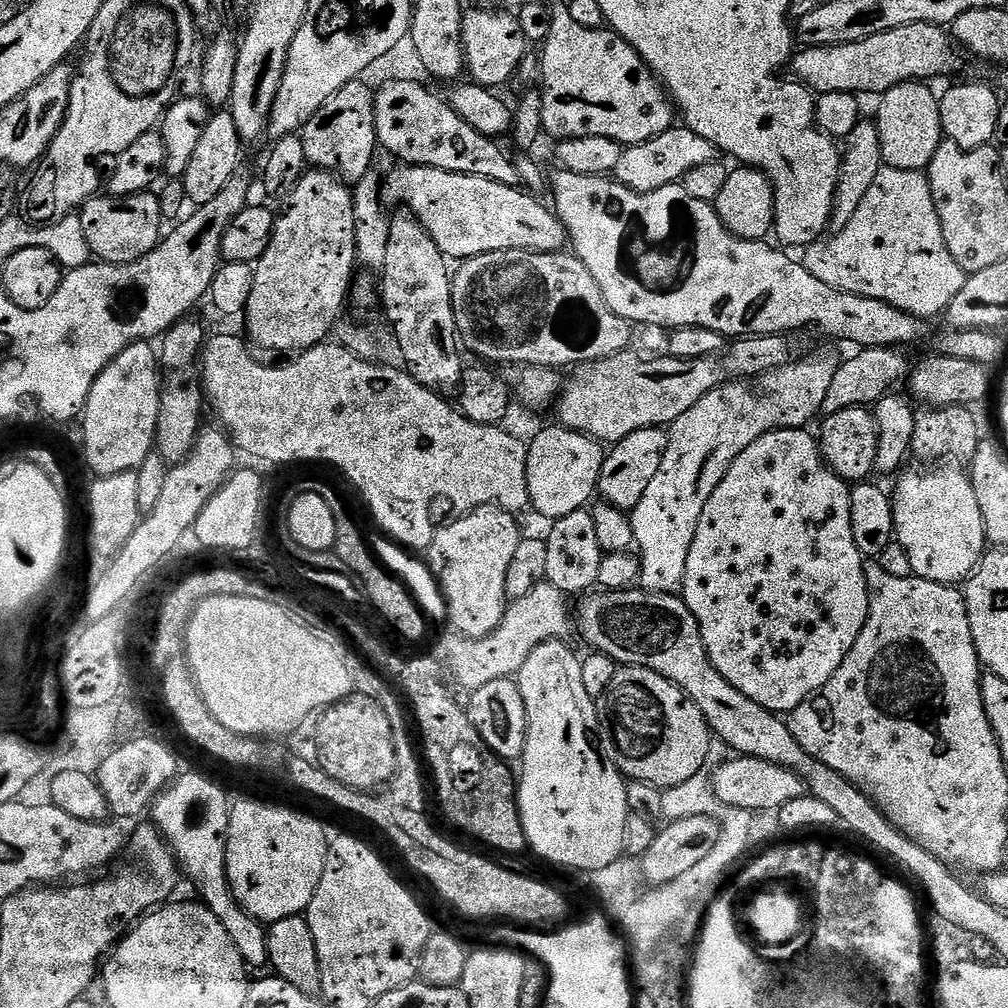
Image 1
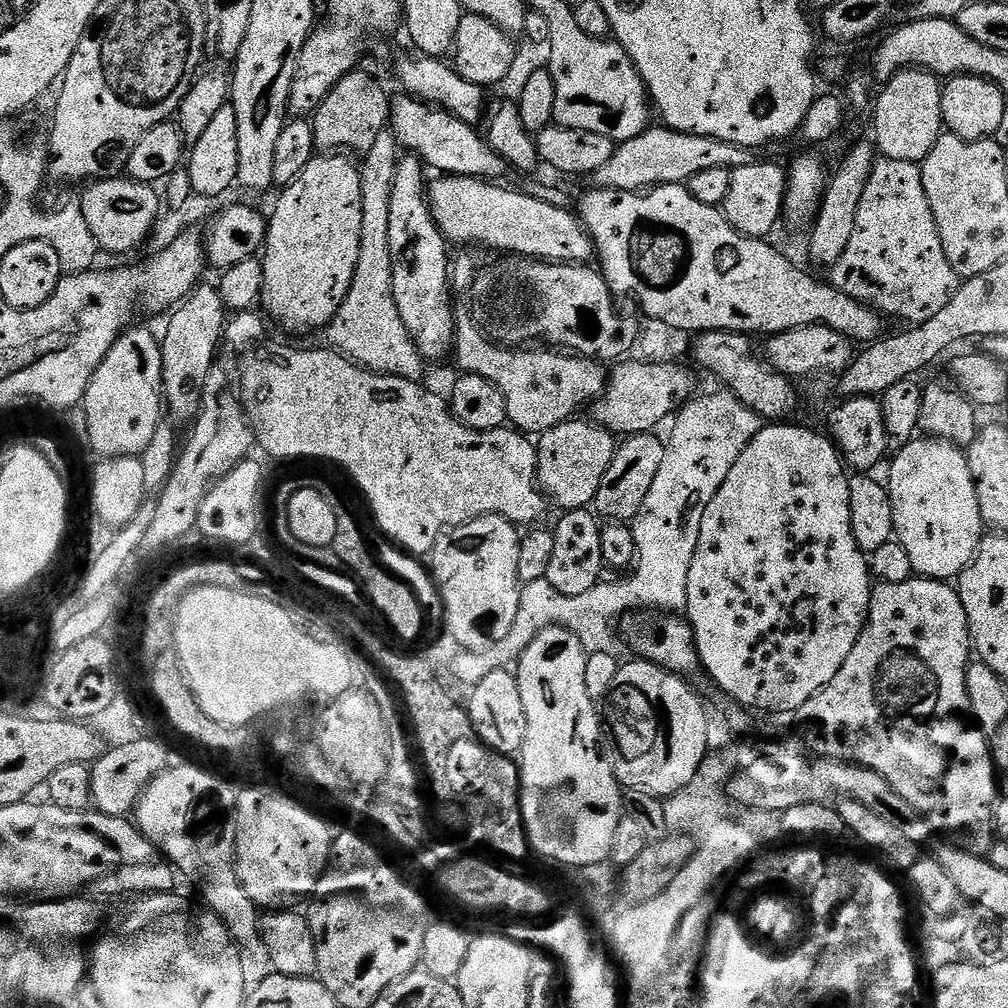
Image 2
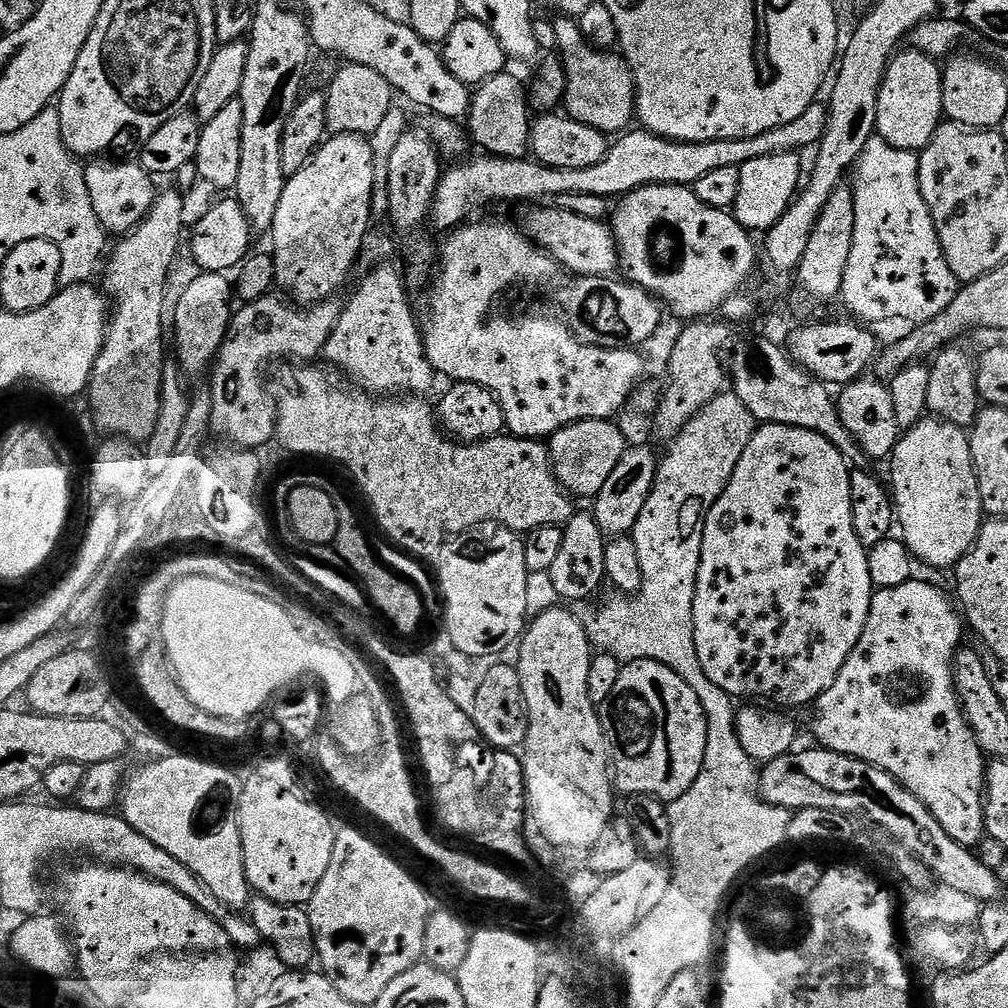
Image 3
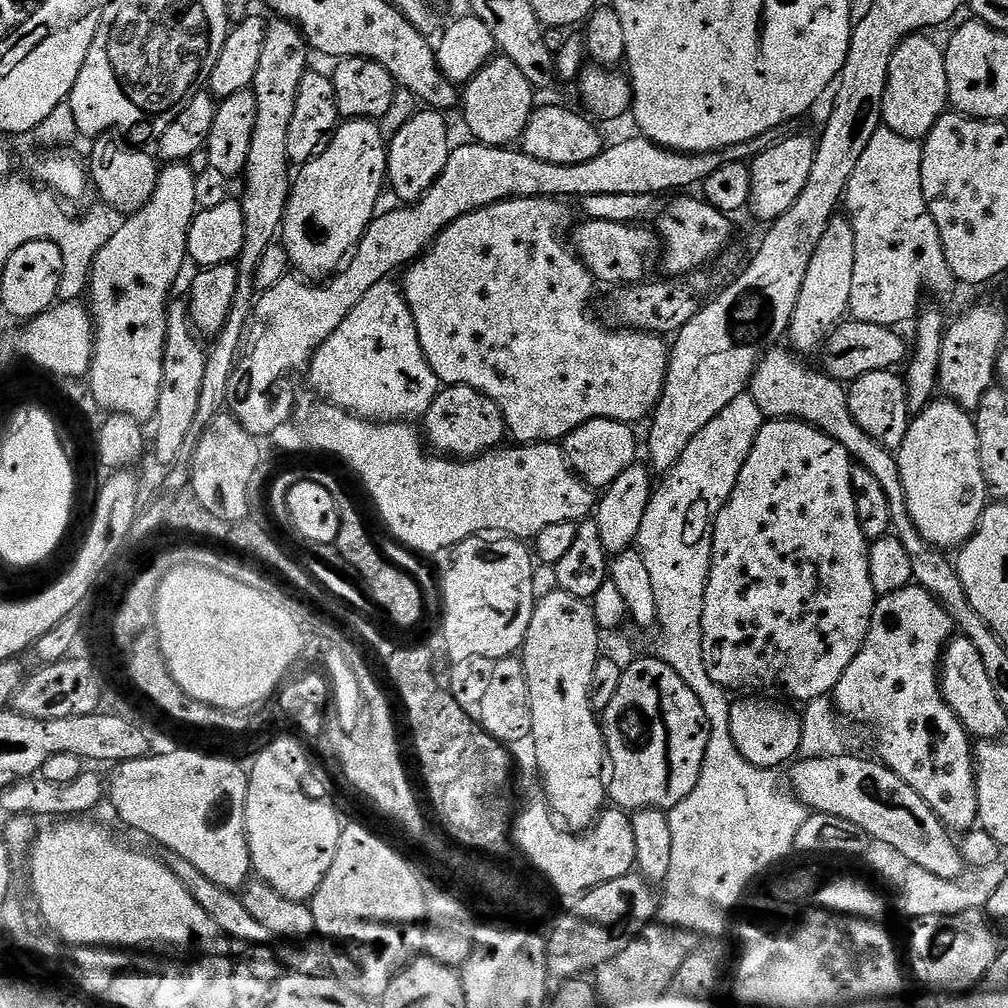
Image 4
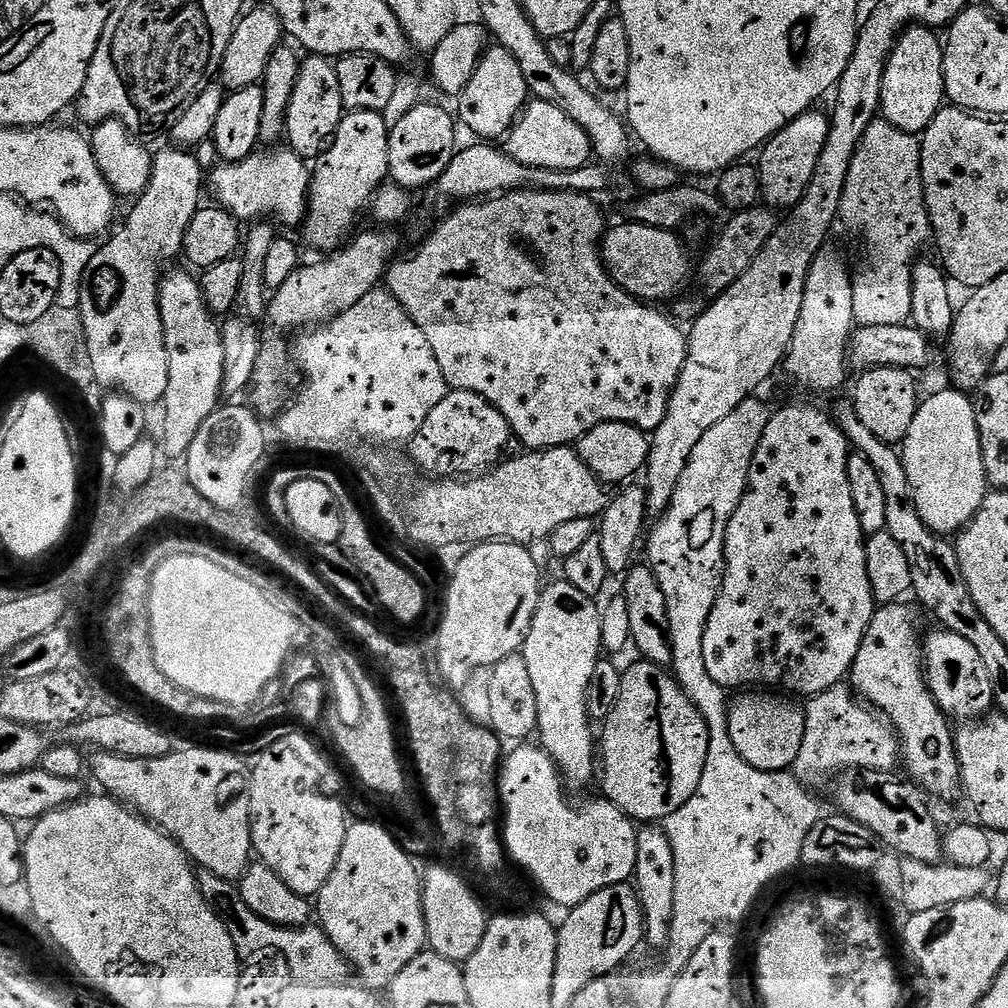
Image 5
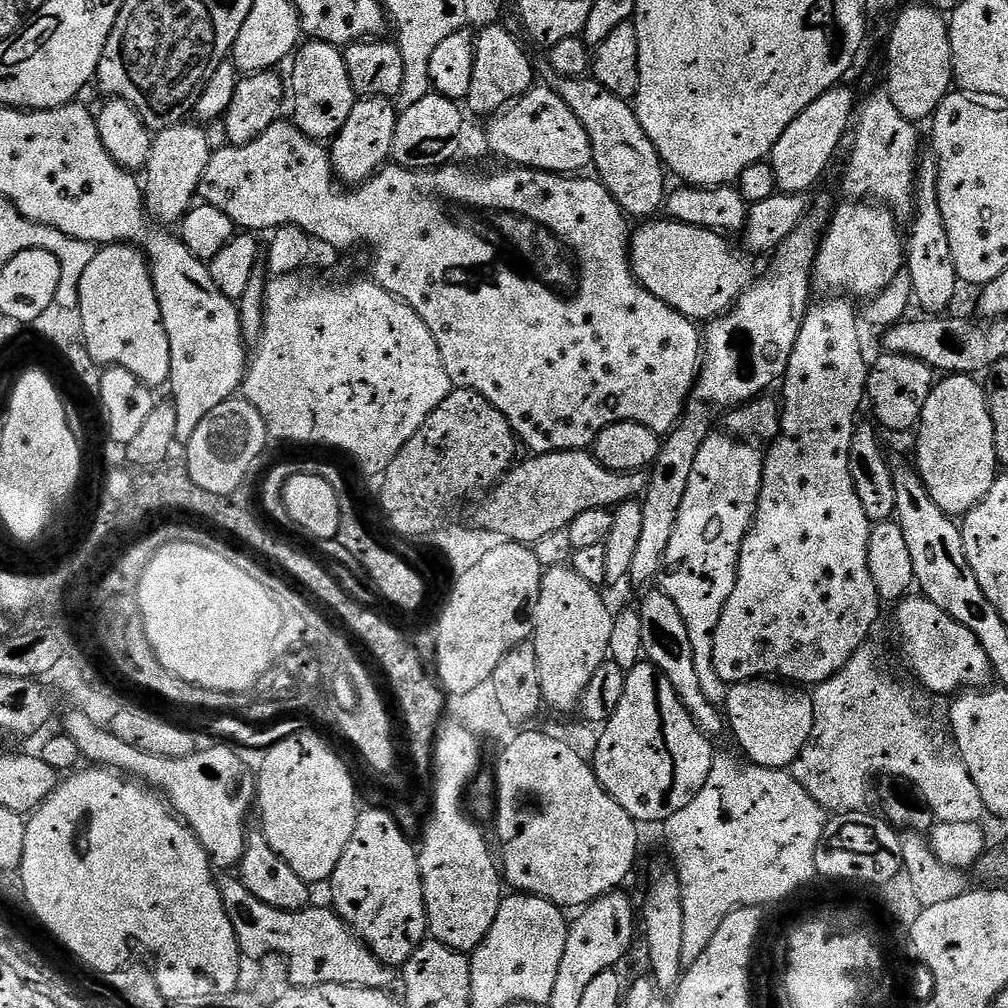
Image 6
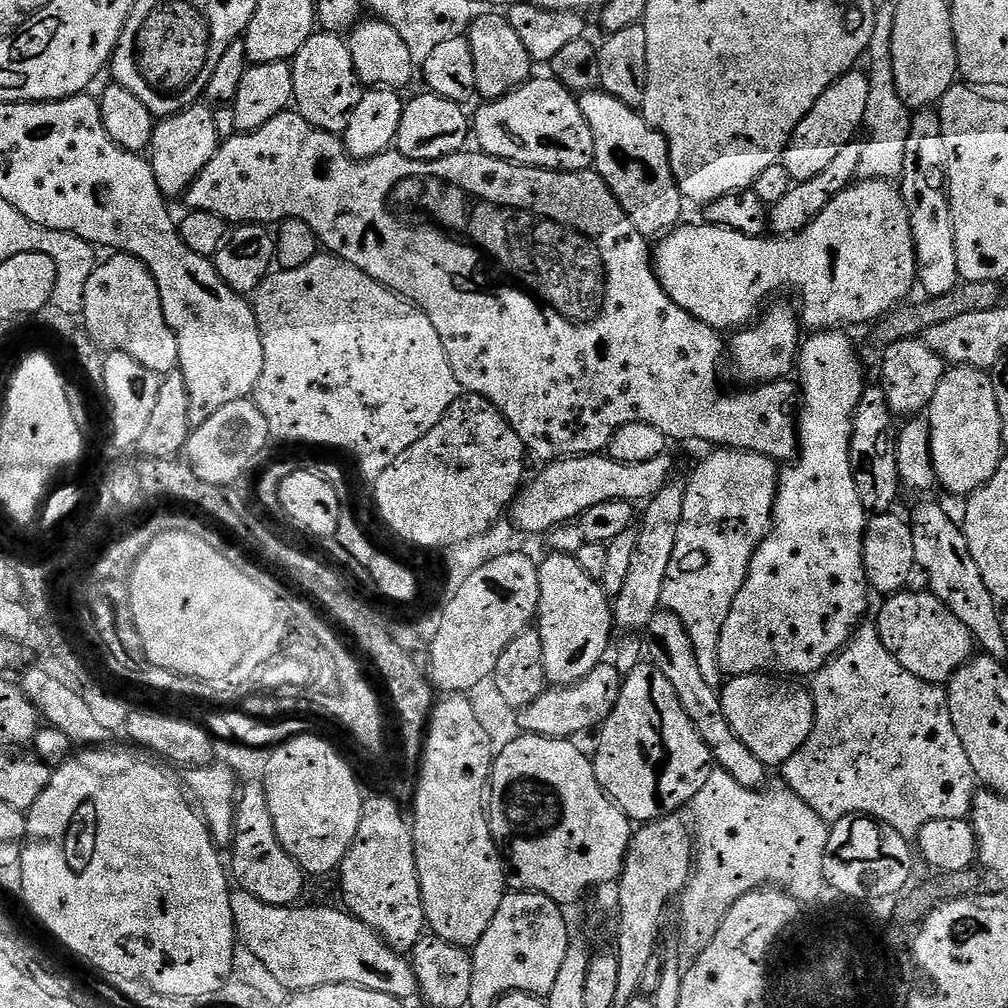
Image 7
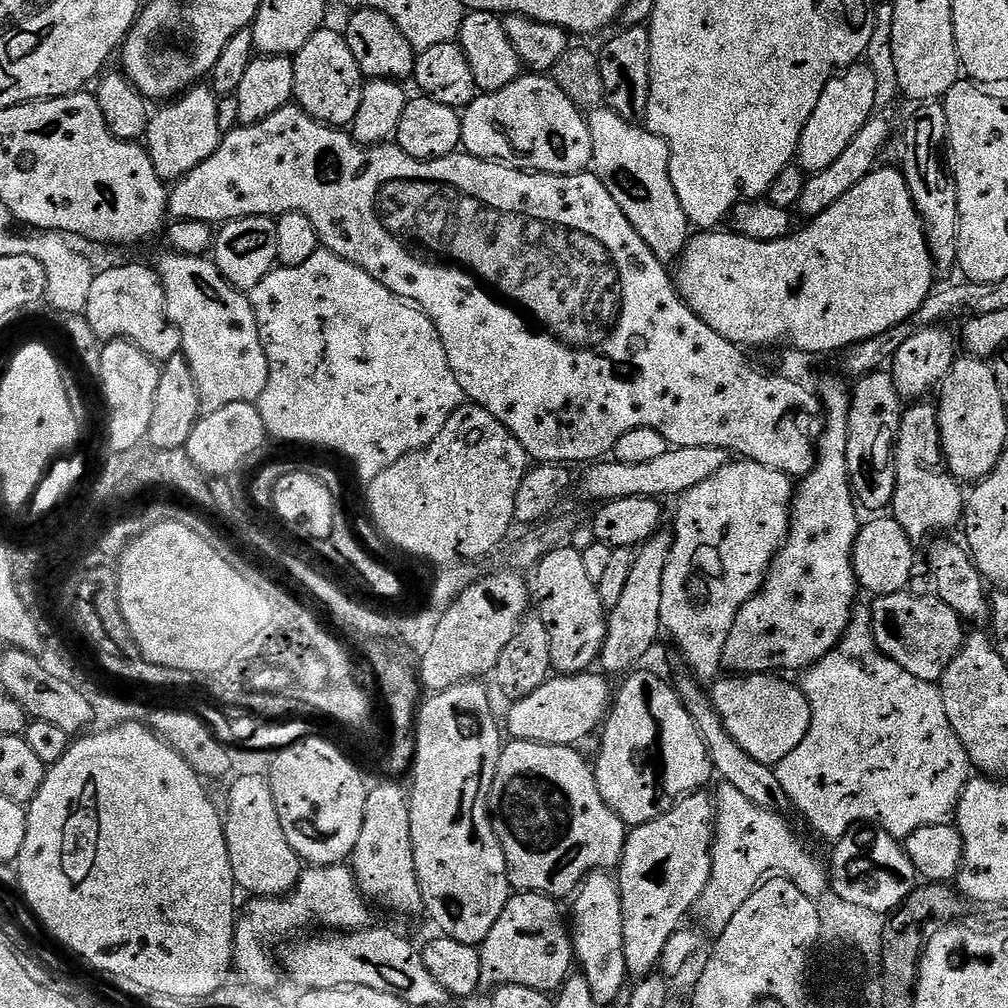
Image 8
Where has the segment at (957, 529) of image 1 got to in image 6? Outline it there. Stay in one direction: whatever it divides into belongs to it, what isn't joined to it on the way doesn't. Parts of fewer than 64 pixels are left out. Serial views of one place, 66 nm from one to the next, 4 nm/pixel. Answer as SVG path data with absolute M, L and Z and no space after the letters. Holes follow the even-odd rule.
M948 374L944 380L933 387L930 398L920 415L916 436L916 460L914 467L920 473L922 482L930 498L945 515L963 517L990 490L998 475L998 461L994 450L994 422L988 409L988 395L984 393L984 384L972 374Z

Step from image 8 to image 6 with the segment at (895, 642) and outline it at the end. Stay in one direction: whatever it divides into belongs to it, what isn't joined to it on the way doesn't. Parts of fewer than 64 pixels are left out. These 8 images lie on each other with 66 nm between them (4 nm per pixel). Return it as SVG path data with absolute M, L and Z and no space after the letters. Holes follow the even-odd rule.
M909 594L895 608L900 652L912 667L913 674L934 695L951 697L965 690L979 689L993 679L990 658L986 658L986 650L982 650L982 642L978 642L978 638L974 638L962 622L954 622L942 606L934 606L934 602L927 600L923 594Z

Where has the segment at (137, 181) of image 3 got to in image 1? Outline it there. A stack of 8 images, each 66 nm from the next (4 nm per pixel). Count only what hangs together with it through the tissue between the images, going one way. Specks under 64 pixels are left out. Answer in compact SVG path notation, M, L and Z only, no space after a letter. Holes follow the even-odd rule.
M152 190L129 196L97 194L84 203L78 215L84 227L89 253L106 264L129 264L138 258L146 258L146 254L153 252L160 244L160 227L166 224L159 195Z

